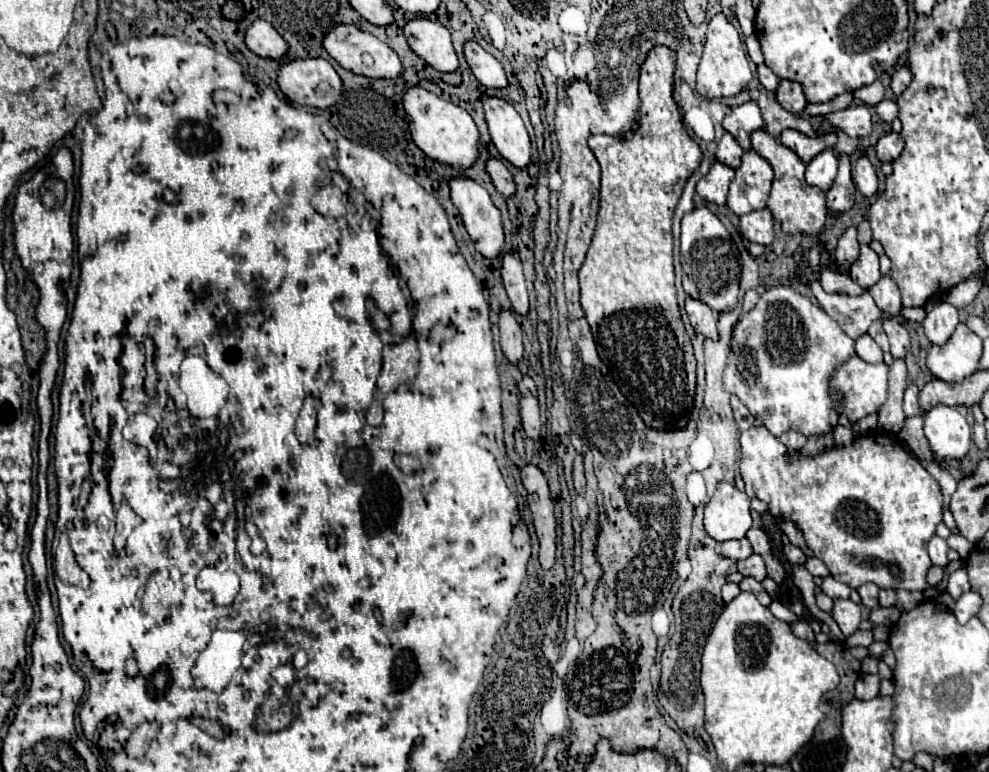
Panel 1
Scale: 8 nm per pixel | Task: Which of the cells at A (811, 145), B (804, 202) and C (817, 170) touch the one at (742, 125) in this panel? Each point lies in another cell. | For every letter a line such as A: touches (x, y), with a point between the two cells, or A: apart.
A: apart
B: touches (751, 134)
C: apart

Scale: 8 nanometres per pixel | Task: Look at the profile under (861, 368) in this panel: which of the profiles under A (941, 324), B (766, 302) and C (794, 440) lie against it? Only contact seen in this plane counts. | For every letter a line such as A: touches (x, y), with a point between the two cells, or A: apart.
A: apart
B: touches (833, 378)
C: apart

